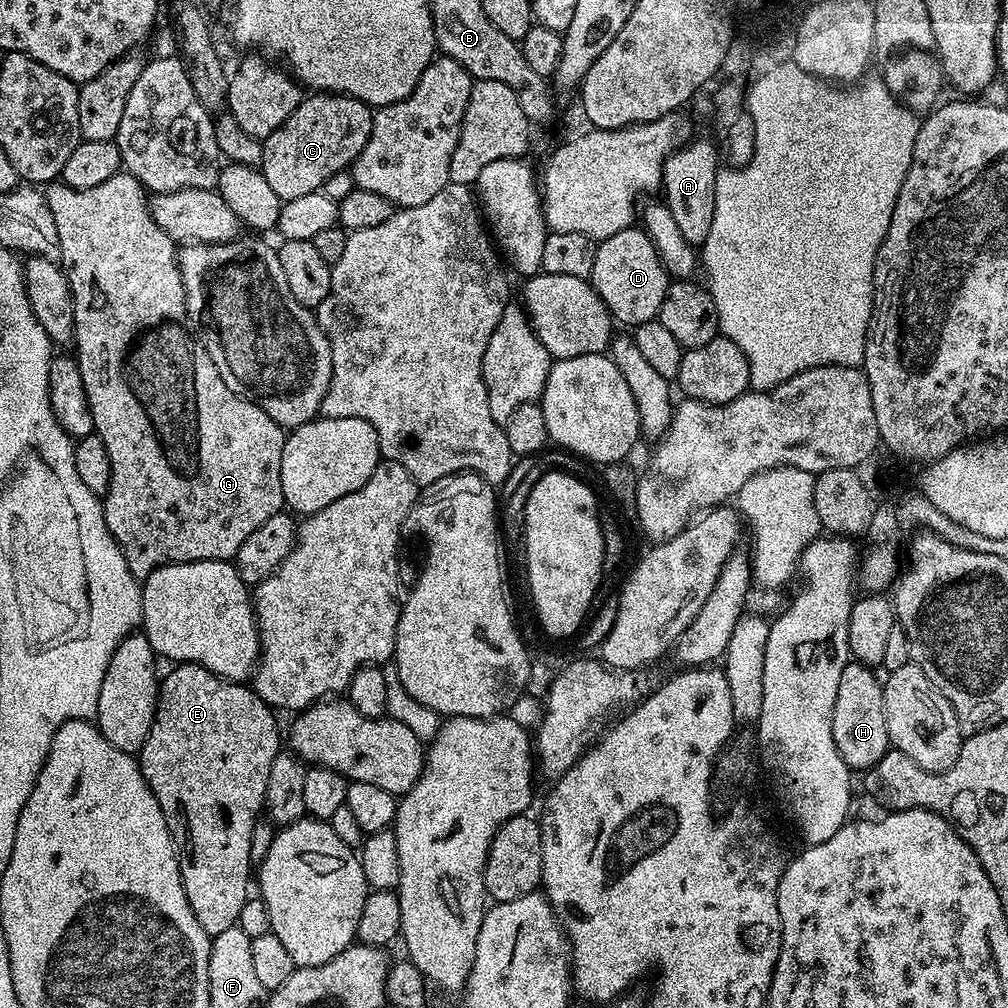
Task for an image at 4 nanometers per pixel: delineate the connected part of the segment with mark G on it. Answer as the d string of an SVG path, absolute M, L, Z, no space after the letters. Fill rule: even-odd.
M115 172L106 182L98 186L90 186L90 190L74 190L69 184L53 182L43 189L46 206L50 206L50 215L54 218L54 226L58 229L58 246L60 259L66 278L70 282L72 309L74 310L74 330L76 342L74 358L78 362L78 370L82 370L82 382L86 386L86 402L90 402L90 414L94 418L93 433L102 438L106 452L110 454L110 490L102 498L106 526L118 542L122 550L122 558L126 558L126 566L130 566L130 574L143 581L154 569L163 564L185 564L186 562L202 562L203 560L231 561L238 554L238 549L266 518L274 518L285 507L282 494L282 450L286 439L285 429L281 428L266 410L262 410L253 400L242 398L222 382L222 374L218 374L218 366L206 354L200 341L190 331L188 311L186 310L186 294L182 286L182 274L178 259L177 241L171 240L154 222L149 197L143 184L138 182L129 172Z

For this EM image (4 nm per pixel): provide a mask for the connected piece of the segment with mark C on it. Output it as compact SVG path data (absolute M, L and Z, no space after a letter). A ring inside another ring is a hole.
M334 92L305 95L294 110L294 114L290 114L290 118L286 118L286 122L282 122L282 126L278 126L274 134L270 134L262 141L264 145L262 162L258 167L266 182L270 182L270 190L278 194L281 202L303 198L306 194L321 191L330 174L351 169L358 154L362 154L362 146L366 146L370 138L372 113L373 109L369 105L353 96L341 96Z

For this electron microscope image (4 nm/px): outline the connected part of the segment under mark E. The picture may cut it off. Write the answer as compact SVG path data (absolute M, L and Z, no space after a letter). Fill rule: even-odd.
M177 663L168 673L163 673L162 679L158 684L156 693L156 713L154 722L150 726L150 734L146 734L146 742L141 746L138 753L138 763L154 798L158 798L158 806L173 821L188 827L188 841L182 844L180 858L180 880L184 883L186 898L190 902L190 910L194 910L194 918L198 918L198 924L202 930L210 937L222 934L222 930L230 930L237 927L242 914L242 906L250 899L248 892L248 879L253 879L254 865L250 858L250 830L254 830L254 822L261 815L264 808L264 795L266 794L266 778L270 778L270 765L274 758L282 751L282 728L276 725L277 713L265 700L252 691L247 683L234 680L223 680L221 676L214 675L210 670L206 670L197 664Z

